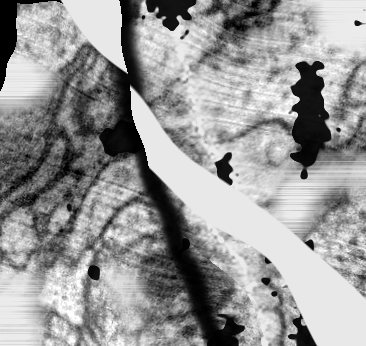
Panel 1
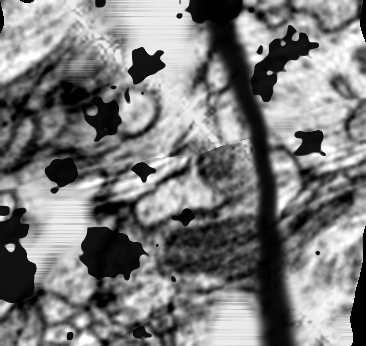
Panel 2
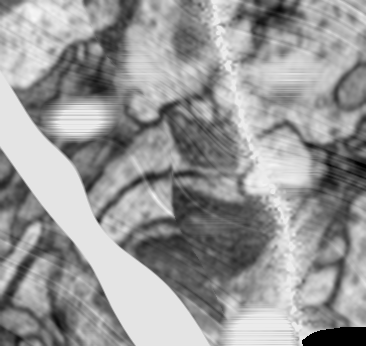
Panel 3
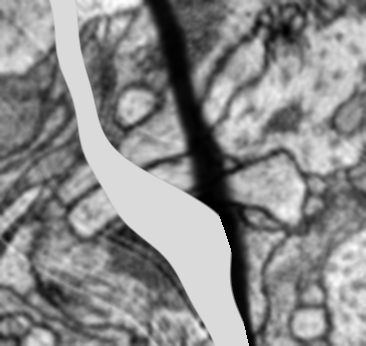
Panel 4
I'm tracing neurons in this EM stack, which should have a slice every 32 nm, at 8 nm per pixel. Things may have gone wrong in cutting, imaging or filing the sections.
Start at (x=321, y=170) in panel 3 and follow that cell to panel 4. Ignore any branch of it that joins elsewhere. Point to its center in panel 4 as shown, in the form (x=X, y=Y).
(x=315, y=205)

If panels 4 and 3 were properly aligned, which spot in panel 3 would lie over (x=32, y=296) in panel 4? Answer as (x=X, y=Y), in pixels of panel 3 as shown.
(x=47, y=320)

